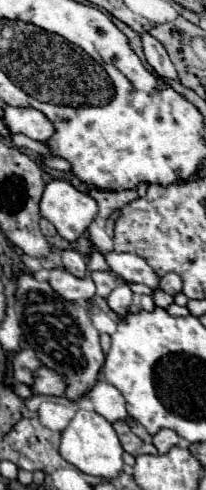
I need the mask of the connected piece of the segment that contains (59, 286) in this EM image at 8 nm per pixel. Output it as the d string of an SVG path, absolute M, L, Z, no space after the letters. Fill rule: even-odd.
M54 268L50 270L50 286L56 294L60 294L62 298L70 300L70 302L84 302L90 300L96 292L96 286L92 282L90 276L86 278L76 278L70 272L66 272L64 268Z

